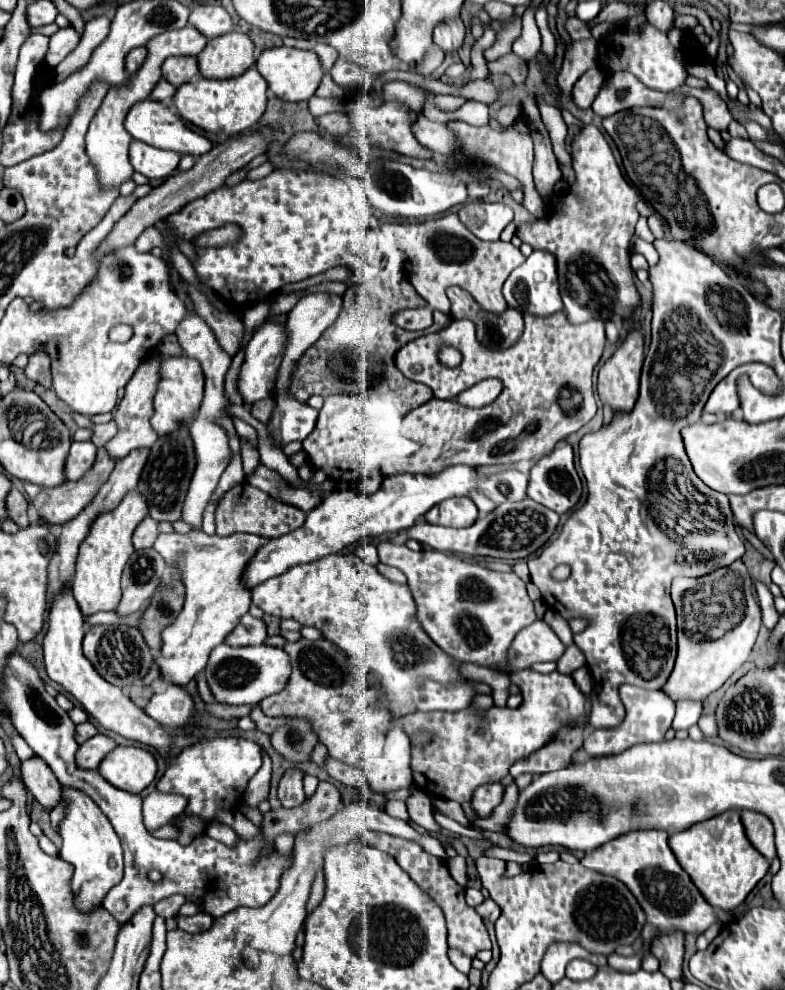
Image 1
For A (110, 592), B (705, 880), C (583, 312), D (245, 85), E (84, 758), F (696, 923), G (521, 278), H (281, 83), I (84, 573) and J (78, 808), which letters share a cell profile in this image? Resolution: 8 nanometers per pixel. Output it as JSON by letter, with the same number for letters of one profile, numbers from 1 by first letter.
{"A":1,"B":2,"C":3,"D":4,"E":5,"F":6,"G":7,"H":8,"I":1,"J":9}

